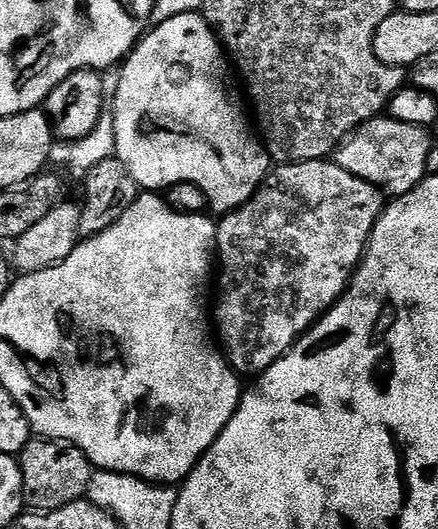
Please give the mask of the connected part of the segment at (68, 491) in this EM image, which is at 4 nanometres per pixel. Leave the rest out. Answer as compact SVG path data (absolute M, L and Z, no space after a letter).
M31 439L22 448L18 466L22 468L22 499L27 510L51 513L86 497L92 466L80 447L66 441Z

